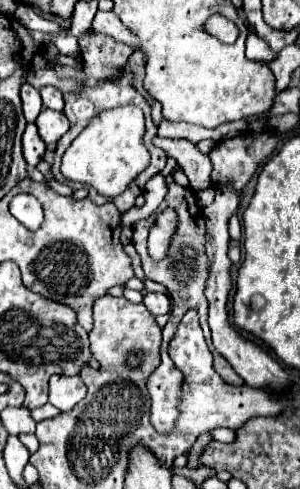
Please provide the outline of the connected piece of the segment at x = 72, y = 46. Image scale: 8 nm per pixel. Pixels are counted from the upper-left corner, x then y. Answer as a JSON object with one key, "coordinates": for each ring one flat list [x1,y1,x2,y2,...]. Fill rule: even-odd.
{"coordinates":[[54,36,54,38,52,38,52,44,56,44,56,48,60,50,60,54,64,54,64,56,74,56,74,58,78,58,78,54,80,54,77,37]]}

